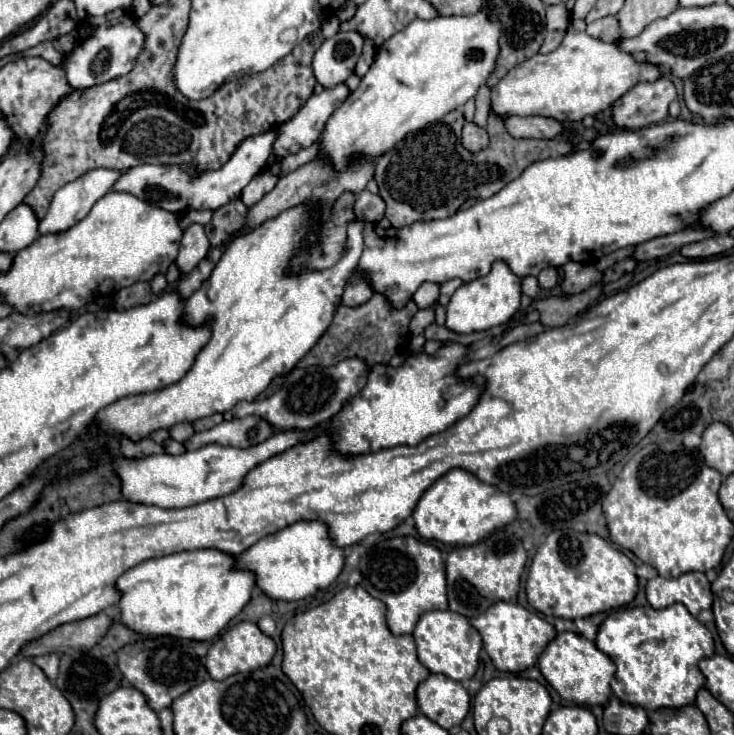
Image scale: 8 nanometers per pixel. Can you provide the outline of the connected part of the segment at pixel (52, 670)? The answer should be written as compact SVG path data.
M47 653L47 655L35 657L33 663L39 665L39 667L43 669L43 673L45 673L51 681L57 679L57 673L59 673L59 655L57 655L57 653Z

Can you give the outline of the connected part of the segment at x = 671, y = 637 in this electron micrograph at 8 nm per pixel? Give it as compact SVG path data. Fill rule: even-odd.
M683 603L665 609L653 609L651 605L617 609L599 627L595 645L617 665L611 683L613 693L623 699L623 703L639 705L647 711L691 705L697 691L705 687L705 675L699 671L697 663L715 653L713 635Z

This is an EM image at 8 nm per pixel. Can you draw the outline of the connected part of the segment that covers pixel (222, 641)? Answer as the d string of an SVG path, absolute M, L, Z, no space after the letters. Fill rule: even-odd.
M241 621L241 623L233 625L233 627L229 627L209 647L209 653L205 657L205 667L207 667L207 671L209 671L209 675L213 679L223 681L223 679L227 679L227 677L231 677L235 673L249 673L249 671L255 671L255 669L261 669L261 667L269 665L275 651L277 651L277 645L269 635L265 635L255 623Z

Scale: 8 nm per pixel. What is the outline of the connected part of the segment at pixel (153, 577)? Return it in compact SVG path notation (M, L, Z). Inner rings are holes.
M187 551L149 559L127 569L115 583L121 593L117 609L121 623L141 635L171 635L177 639L209 641L247 605L255 587L249 571L233 567L235 557L221 551Z

